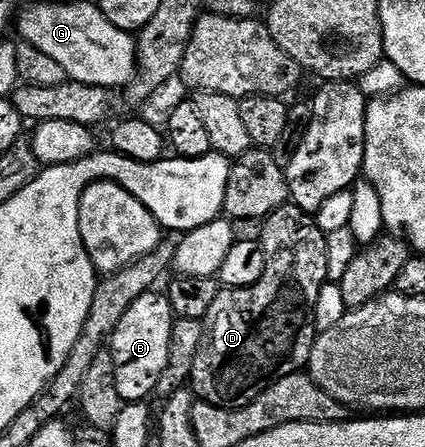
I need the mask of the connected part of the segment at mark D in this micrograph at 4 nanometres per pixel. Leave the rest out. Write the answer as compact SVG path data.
M295 204L278 208L269 218L263 219L263 221L264 231L259 244L264 249L264 255L266 256L266 272L262 272L262 280L258 280L258 284L253 286L221 289L218 300L214 300L214 308L210 308L207 319L204 322L204 343L198 352L198 360L194 360L194 372L192 373L190 389L199 401L209 402L218 408L230 408L231 410L242 408L246 404L258 400L258 396L262 396L262 392L266 392L266 388L270 388L275 382L282 380L282 376L301 373L308 365L312 349L318 337L316 321L312 313L314 312L314 304L318 304L318 292L328 282L325 233L320 230L319 224L316 223L313 215L307 214L301 206Z

